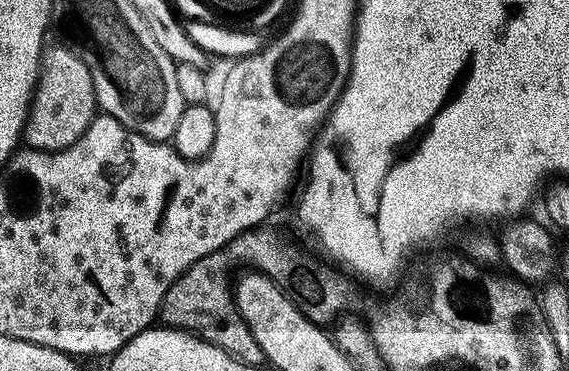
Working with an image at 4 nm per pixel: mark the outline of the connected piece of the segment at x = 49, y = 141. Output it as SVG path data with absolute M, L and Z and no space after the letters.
M46 42L39 56L39 75L32 93L22 142L33 149L47 152L63 150L79 138L97 112L93 77L88 65L70 46Z

